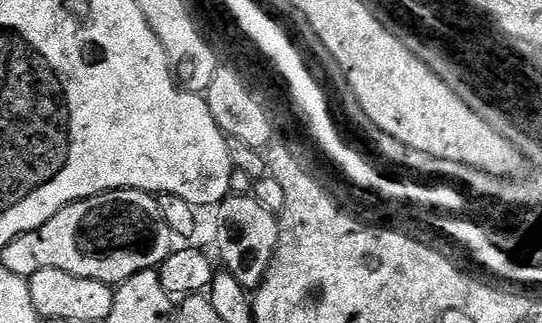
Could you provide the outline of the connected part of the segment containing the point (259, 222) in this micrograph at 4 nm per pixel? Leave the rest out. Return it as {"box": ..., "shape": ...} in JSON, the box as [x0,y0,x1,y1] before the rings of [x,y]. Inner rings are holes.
{"box":[216,194,281,292],"shape":[[[252,194],[235,195],[219,204],[219,235],[216,246],[221,249],[224,270],[235,276],[246,291],[256,292],[265,278],[279,241],[281,224],[278,216],[254,199]]]}

